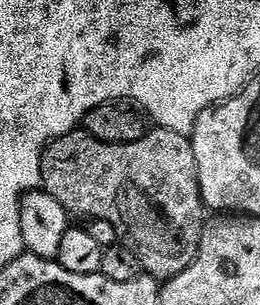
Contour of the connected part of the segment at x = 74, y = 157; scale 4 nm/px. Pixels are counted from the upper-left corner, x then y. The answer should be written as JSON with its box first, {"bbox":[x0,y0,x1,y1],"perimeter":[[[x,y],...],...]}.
{"bbox":[41,128,202,280],"perimeter":[[[160,128],[146,132],[131,144],[96,142],[84,132],[64,134],[50,142],[41,153],[41,186],[70,215],[82,214],[85,220],[111,224],[120,245],[126,246],[137,258],[140,269],[150,279],[168,280],[179,276],[193,260],[199,242],[197,206],[202,205],[201,187],[197,184],[197,165],[193,163],[193,148],[184,134],[173,134]]]}

